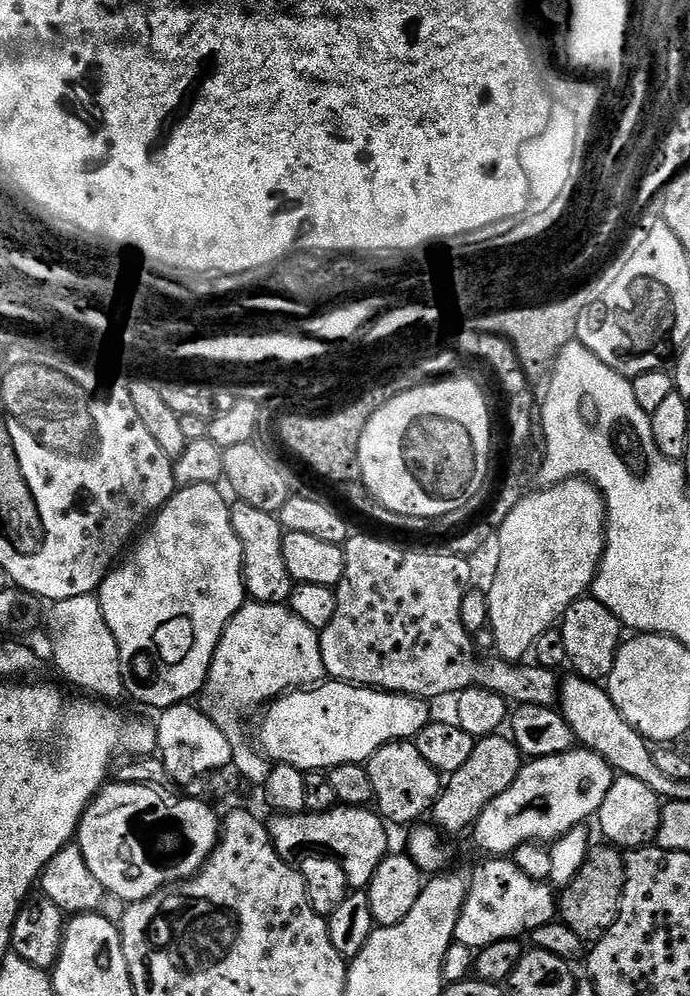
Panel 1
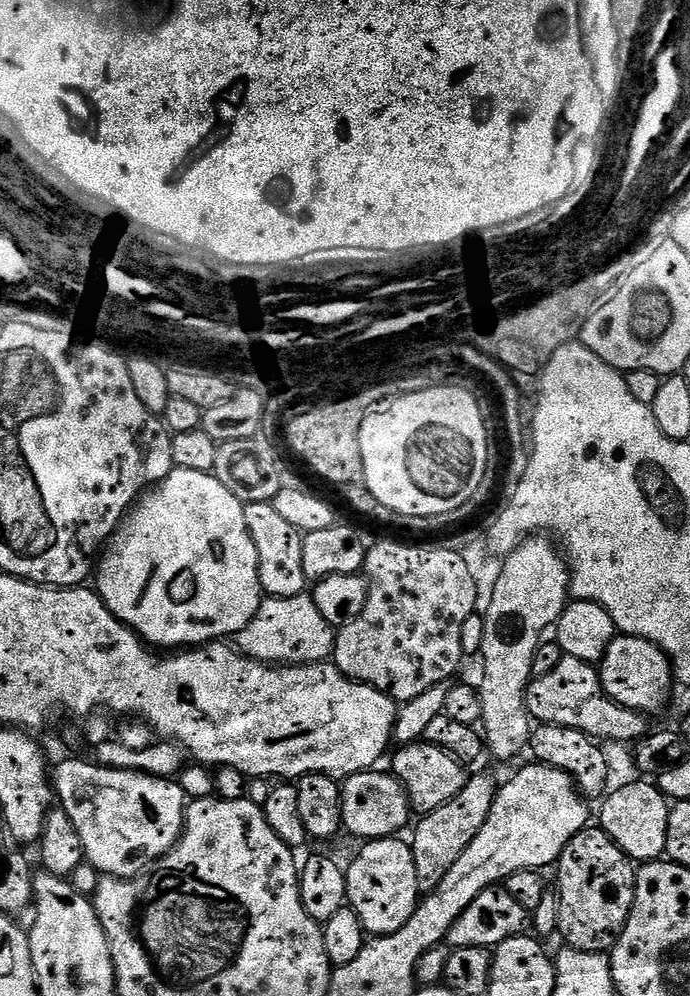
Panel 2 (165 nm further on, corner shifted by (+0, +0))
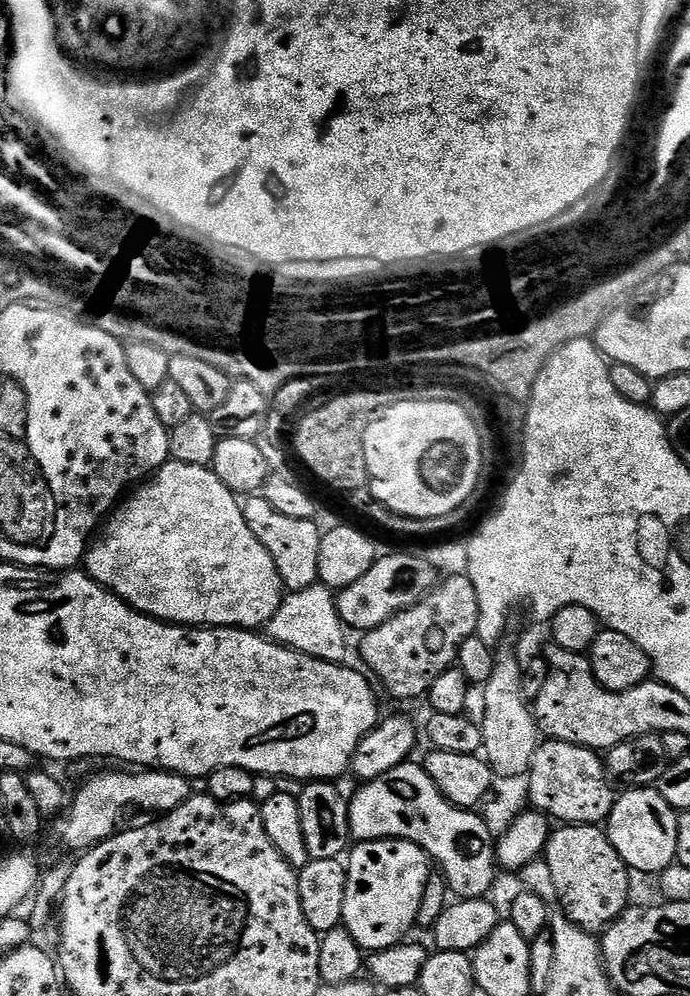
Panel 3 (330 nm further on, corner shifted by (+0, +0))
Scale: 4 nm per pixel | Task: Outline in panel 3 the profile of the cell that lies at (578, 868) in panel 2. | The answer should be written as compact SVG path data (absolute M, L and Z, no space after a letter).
M565 824L557 829L557 832L555 829L549 835L548 844L543 850L550 866L550 878L554 878L555 903L560 903L559 911L570 922L574 922L574 926L593 934L603 933L623 912L628 911L628 895L632 892L633 873L618 854L618 850L614 850L603 827L594 824Z

